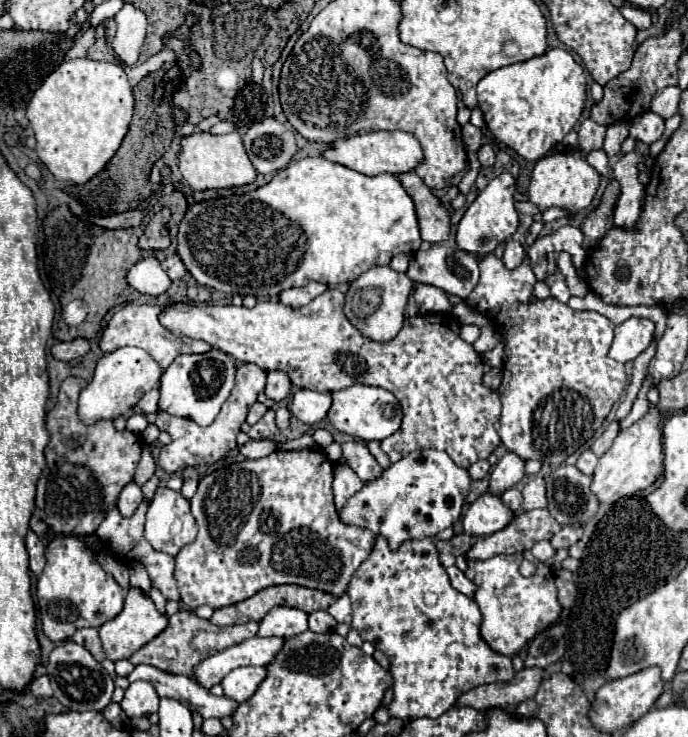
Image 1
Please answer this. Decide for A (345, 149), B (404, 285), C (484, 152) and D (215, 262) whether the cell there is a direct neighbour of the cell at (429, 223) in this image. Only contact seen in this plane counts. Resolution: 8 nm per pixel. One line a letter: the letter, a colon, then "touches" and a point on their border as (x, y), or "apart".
A: touches (406, 172)
B: apart
C: apart
D: touches (414, 207)

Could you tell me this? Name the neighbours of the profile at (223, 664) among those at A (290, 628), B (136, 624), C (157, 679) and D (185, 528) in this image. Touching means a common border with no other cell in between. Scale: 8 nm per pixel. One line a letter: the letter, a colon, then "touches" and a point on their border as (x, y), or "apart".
A: touches (270, 636)
B: apart
C: touches (198, 684)
D: apart

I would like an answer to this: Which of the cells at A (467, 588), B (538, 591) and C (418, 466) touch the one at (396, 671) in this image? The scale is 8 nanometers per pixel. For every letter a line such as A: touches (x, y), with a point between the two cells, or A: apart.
A: touches (455, 588)
B: touches (481, 635)
C: touches (401, 543)

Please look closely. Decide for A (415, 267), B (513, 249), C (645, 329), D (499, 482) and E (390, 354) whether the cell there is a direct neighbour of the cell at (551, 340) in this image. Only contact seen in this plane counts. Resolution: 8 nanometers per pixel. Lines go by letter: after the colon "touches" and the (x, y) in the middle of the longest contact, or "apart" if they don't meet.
A: touches (477, 281)
B: touches (511, 268)
C: touches (610, 346)
D: touches (517, 454)
E: touches (499, 416)

